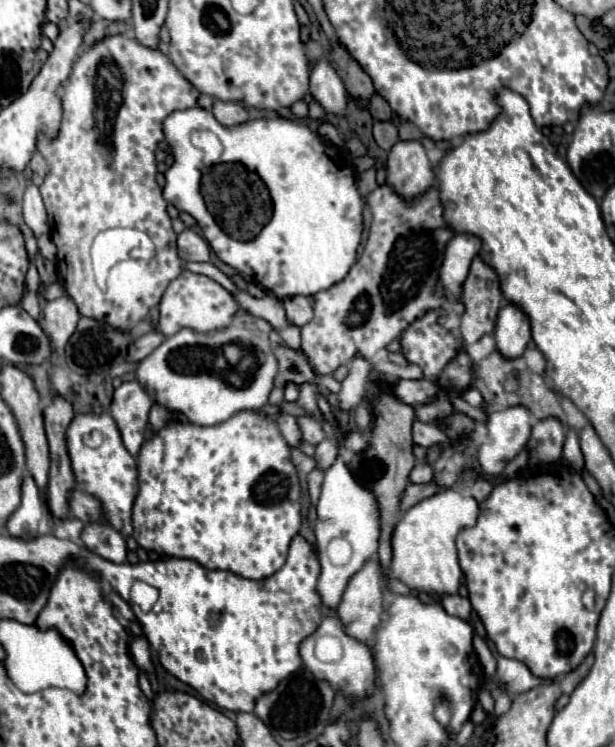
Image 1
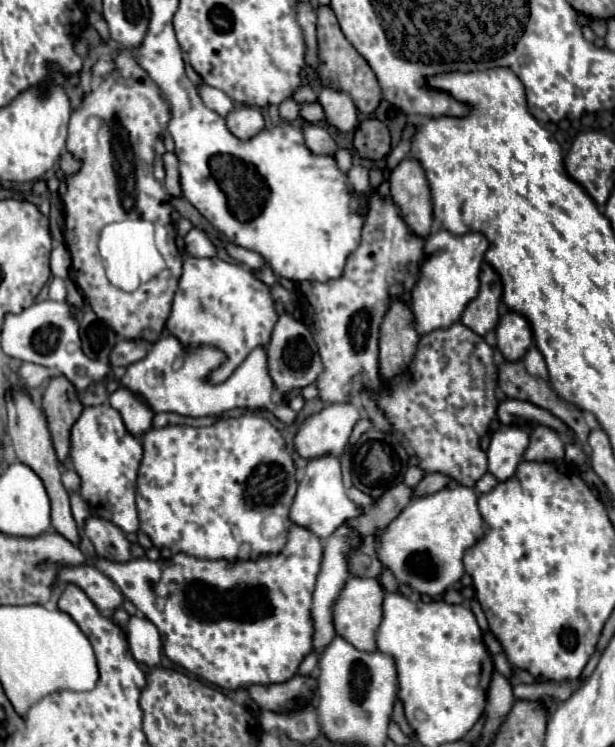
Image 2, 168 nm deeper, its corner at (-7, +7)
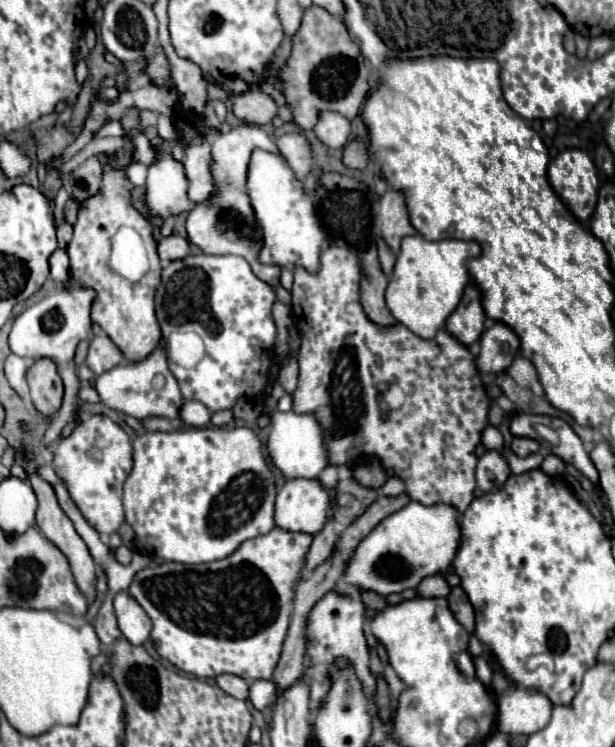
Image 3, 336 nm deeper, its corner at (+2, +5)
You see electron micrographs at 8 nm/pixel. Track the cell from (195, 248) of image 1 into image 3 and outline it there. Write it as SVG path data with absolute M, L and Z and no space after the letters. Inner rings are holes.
M173 234L173 236L167 236L167 238L161 238L159 240L159 258L163 262L173 262L173 260L183 260L191 254L191 244L187 238L179 236L179 234Z

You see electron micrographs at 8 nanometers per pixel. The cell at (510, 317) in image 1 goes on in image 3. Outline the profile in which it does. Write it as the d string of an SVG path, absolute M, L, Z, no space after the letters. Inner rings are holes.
M495 322L481 336L481 352L477 356L477 368L481 374L505 372L519 350L519 336L503 322Z

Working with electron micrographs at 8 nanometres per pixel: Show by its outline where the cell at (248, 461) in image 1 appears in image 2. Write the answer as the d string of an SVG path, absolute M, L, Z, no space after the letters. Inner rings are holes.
M246 414L240 418L228 418L228 420L220 420L212 426L204 426L204 428L192 428L192 426L166 426L166 428L150 428L144 436L142 436L142 446L144 446L144 458L138 470L138 482L136 482L136 506L138 506L138 518L140 518L140 530L146 532L152 540L152 544L156 548L170 548L172 552L186 552L188 556L198 556L202 560L254 560L260 554L276 554L282 550L282 546L286 544L286 536L288 536L288 528L292 526L290 518L288 518L288 510L292 504L292 498L296 494L296 468L294 462L286 450L284 438L282 434L264 418Z

